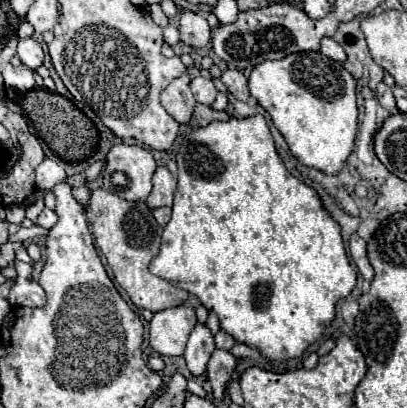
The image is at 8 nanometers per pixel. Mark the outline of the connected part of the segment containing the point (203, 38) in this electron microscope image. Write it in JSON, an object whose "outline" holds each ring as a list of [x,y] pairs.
{"outline":[[[184,10],[182,18],[180,18],[180,36],[182,36],[182,42],[192,48],[208,46],[210,44],[208,20],[200,14]]]}

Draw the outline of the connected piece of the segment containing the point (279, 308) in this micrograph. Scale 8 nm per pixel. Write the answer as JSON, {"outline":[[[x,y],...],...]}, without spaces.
{"outline":[[[262,114],[256,116],[248,116],[248,118],[230,118],[226,122],[210,122],[208,126],[196,128],[190,134],[186,134],[182,138],[182,144],[178,148],[176,154],[176,164],[178,164],[178,188],[174,194],[174,206],[172,206],[172,218],[164,228],[162,234],[162,244],[160,244],[160,252],[158,256],[150,262],[150,272],[170,280],[174,286],[178,288],[186,288],[190,294],[198,296],[200,302],[218,314],[220,318],[220,328],[228,334],[234,336],[234,340],[244,342],[248,346],[258,348],[266,358],[270,360],[290,360],[290,358],[298,358],[302,356],[302,352],[316,342],[324,328],[334,320],[334,312],[336,312],[336,302],[346,298],[352,288],[356,286],[356,272],[350,266],[350,260],[346,256],[344,250],[344,242],[340,236],[340,224],[330,216],[330,212],[324,208],[318,192],[310,186],[306,186],[302,180],[294,178],[282,158],[276,152],[276,144],[274,138],[268,130],[266,118]]]}

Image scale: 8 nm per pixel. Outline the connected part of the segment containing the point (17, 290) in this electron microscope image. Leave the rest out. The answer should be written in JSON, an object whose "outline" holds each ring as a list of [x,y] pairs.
{"outline":[[[16,260],[14,268],[16,268],[18,276],[10,290],[8,302],[12,306],[46,306],[48,304],[46,292],[42,290],[42,286],[38,282],[32,280],[32,266]]]}

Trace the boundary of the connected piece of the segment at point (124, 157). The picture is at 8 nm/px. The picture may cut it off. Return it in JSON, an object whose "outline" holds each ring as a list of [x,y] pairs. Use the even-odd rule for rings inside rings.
{"outline":[[[124,142],[114,144],[106,156],[102,188],[130,202],[146,200],[152,190],[154,170],[154,156],[146,148]]]}

